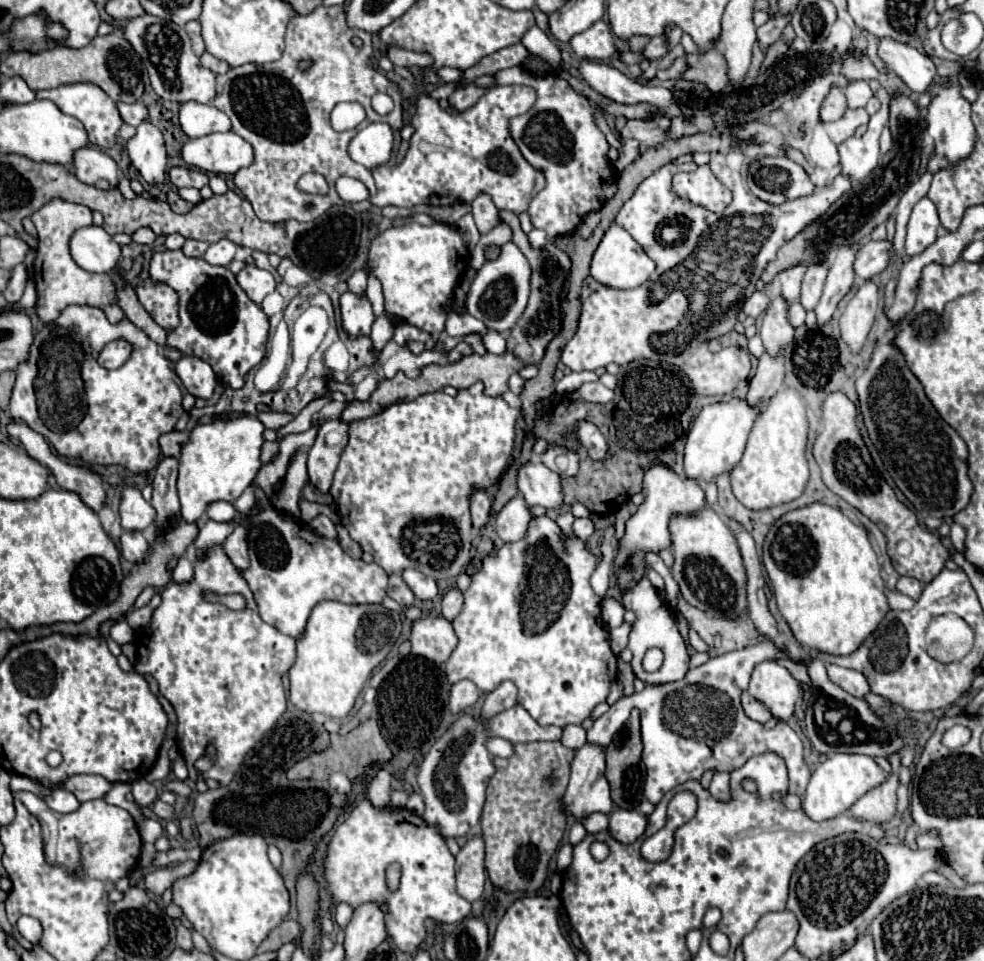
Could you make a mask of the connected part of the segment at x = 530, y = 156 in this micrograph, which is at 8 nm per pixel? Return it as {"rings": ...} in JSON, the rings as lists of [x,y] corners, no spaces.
{"rings":[[[520,66],[496,72],[496,84],[526,84],[536,90],[534,106],[510,122],[510,134],[520,152],[546,178],[542,200],[530,202],[528,216],[532,226],[544,230],[550,240],[572,234],[588,212],[598,212],[618,190],[616,174],[608,160],[608,142],[594,122],[590,102],[576,94],[564,78],[556,74],[532,76]]]}

